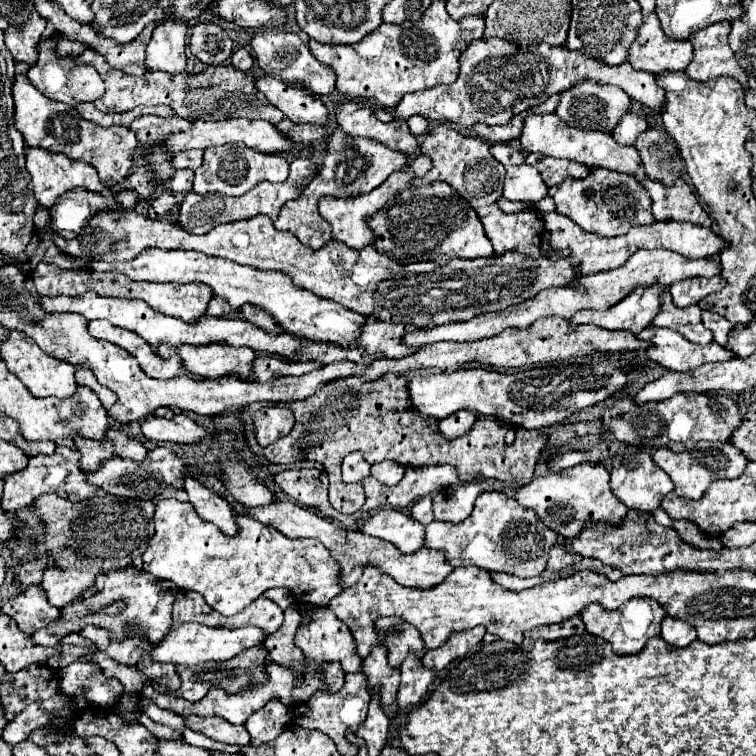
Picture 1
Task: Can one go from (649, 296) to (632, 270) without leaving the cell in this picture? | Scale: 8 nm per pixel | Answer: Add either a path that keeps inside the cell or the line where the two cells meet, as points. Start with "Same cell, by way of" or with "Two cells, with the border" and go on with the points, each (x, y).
Two cells, with the border (610, 309), (613, 305), (624, 301), (625, 297), (633, 293), (636, 288), (650, 287), (654, 284), (661, 284), (666, 288)

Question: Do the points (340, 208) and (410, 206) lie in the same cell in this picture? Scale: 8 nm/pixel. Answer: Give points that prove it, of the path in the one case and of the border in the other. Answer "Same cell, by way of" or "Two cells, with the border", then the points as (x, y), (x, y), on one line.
Two cells, with the border (374, 235), (366, 224), (366, 220), (379, 209), (382, 209), (382, 206), (385, 206), (391, 199), (394, 199), (399, 191), (408, 188)

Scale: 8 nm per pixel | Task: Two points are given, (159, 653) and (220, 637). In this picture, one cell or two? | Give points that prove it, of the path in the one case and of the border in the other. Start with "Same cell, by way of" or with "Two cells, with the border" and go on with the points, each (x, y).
Same cell, by way of (184, 649), (203, 640)

